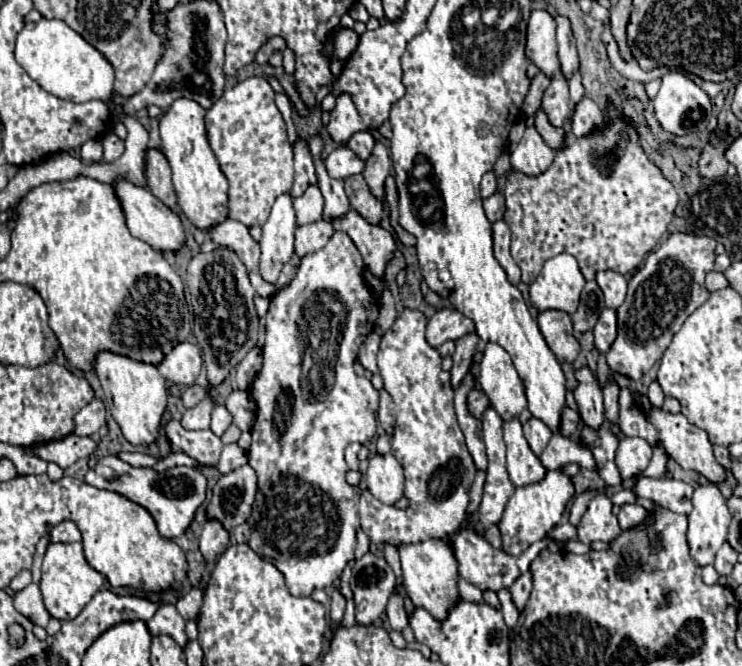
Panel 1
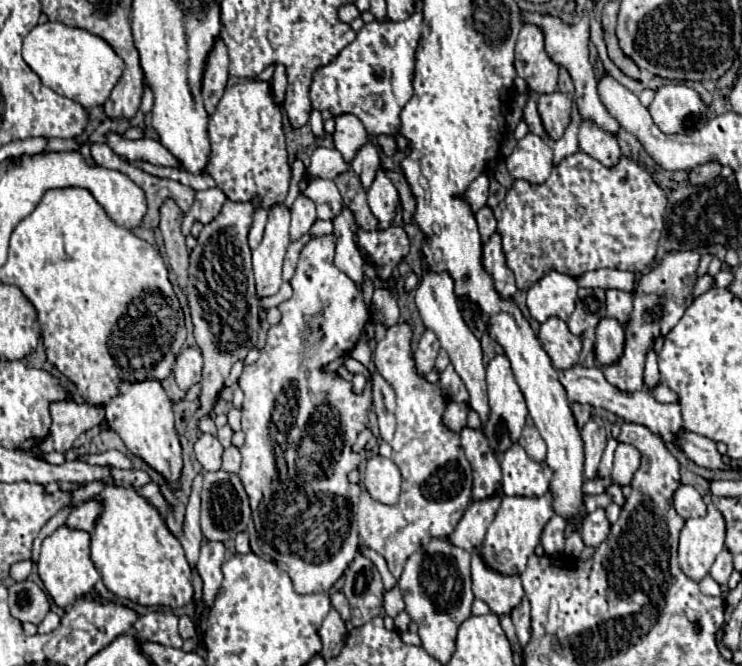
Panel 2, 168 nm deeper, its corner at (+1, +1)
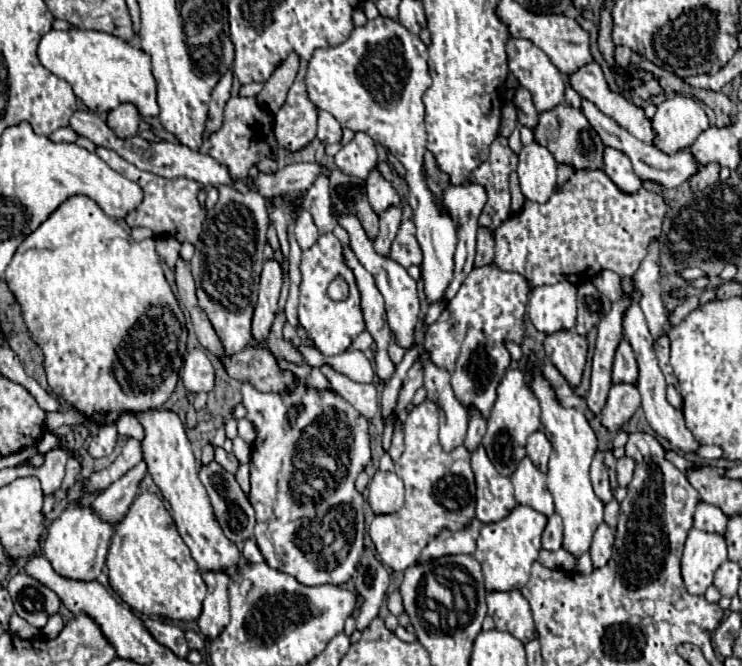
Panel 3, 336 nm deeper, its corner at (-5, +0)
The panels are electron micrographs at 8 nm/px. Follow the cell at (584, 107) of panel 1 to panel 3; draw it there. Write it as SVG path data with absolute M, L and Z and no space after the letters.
M605 148L603 170L623 192L637 192L641 188L641 178L633 172L631 160L615 148Z

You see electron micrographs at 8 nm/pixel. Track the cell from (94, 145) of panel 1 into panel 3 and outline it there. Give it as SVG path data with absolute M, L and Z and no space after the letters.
M101 146L95 150L95 154L97 154L101 160L105 160L115 172L119 172L119 174L123 174L125 178L137 182L137 184L143 188L143 192L145 192L145 198L143 198L141 206L125 218L125 222L127 222L131 228L143 226L143 228L153 230L155 236L173 236L173 238L177 238L179 242L189 240L189 242L195 244L195 242L199 240L201 224L203 224L205 214L203 214L203 210L201 210L199 202L197 202L197 194L199 194L199 190L207 190L207 186L203 186L203 184L199 184L199 182L195 182L195 180L187 180L187 178L171 178L171 180L169 180L169 178L151 174L151 172L143 172L143 170L135 168L133 164L129 164L127 160L123 160L117 152L107 150L107 148L101 148Z

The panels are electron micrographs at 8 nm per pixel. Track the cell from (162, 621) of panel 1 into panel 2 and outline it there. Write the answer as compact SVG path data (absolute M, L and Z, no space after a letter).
M161 611L147 613L133 623L133 631L145 641L155 641L177 649L183 645L183 639L179 637L177 631L177 617L173 613L161 613Z

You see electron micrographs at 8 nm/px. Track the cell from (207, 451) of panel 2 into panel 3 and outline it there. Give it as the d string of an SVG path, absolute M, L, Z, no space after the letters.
M215 448L215 462L219 462L227 472L233 472L233 474L235 474L235 470L239 466L237 458L231 452L225 452L223 448Z

